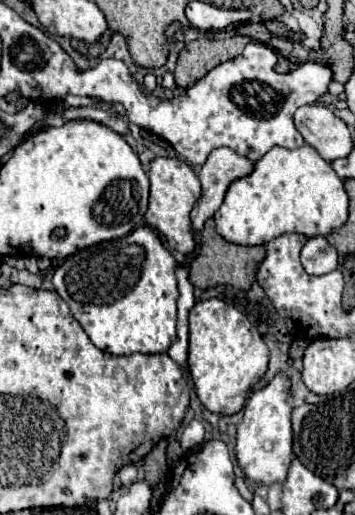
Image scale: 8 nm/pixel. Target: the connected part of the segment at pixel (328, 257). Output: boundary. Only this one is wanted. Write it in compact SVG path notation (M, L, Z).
M311 237L307 239L301 251L301 263L309 275L325 275L337 269L337 251L325 237Z

